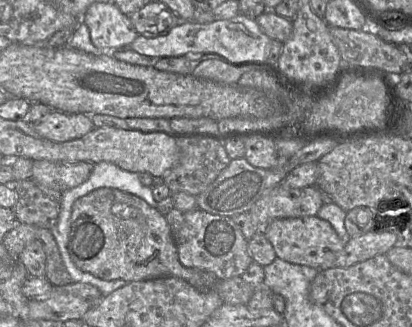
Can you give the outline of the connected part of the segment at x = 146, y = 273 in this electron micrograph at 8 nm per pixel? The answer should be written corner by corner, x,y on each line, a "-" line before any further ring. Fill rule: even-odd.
99,188
75,201
68,253
80,270
105,281
177,277
208,292
221,280
212,272
183,266
166,217
142,198
114,188

